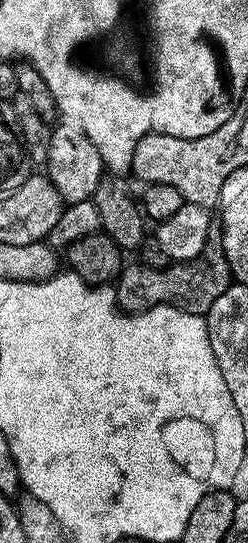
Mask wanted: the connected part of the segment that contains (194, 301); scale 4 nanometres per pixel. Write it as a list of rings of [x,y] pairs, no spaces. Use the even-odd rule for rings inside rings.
[[[221,250],[207,251],[197,260],[174,262],[163,272],[153,272],[142,264],[127,263],[116,281],[116,304],[127,314],[146,312],[161,304],[205,317],[210,307],[232,283],[231,272],[225,254]]]

